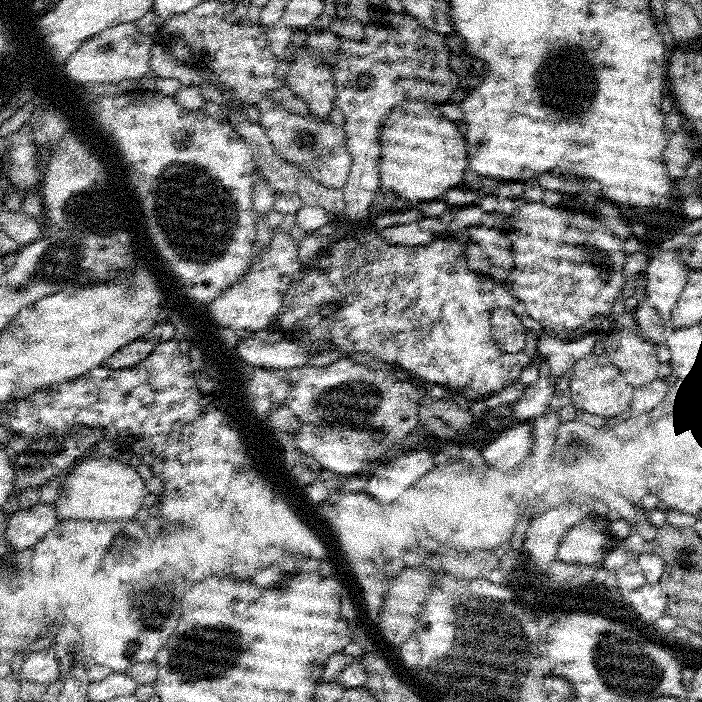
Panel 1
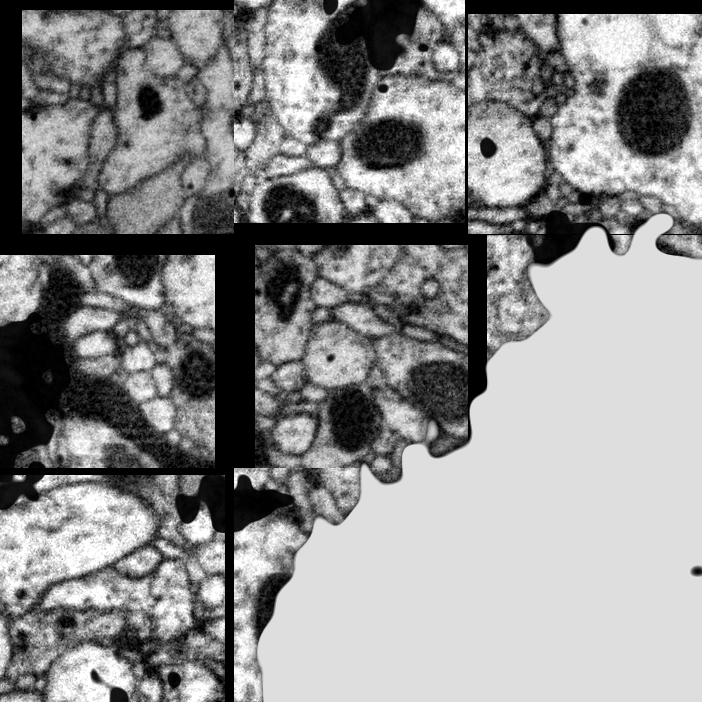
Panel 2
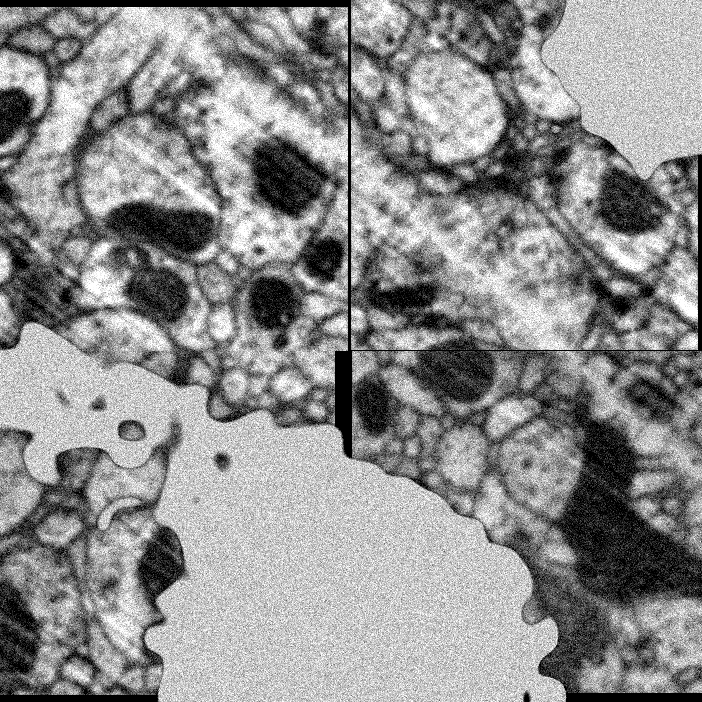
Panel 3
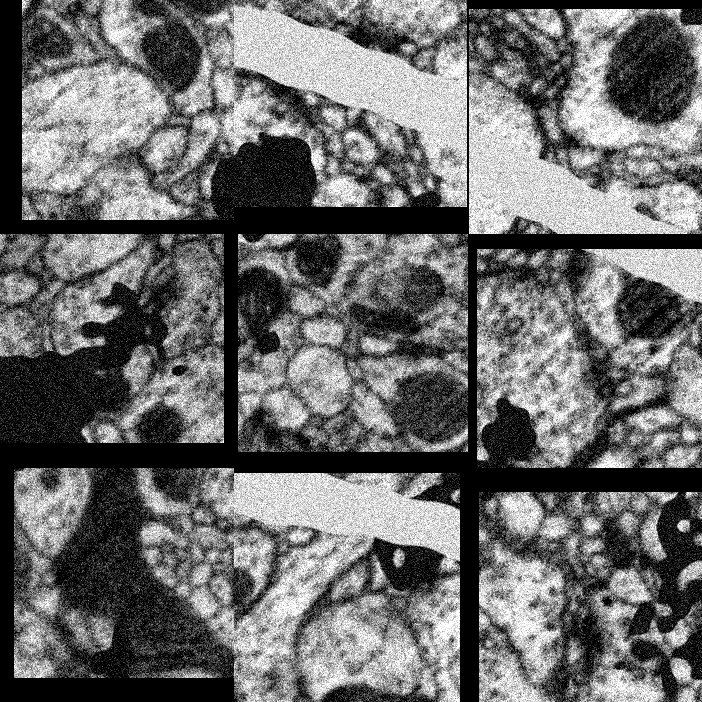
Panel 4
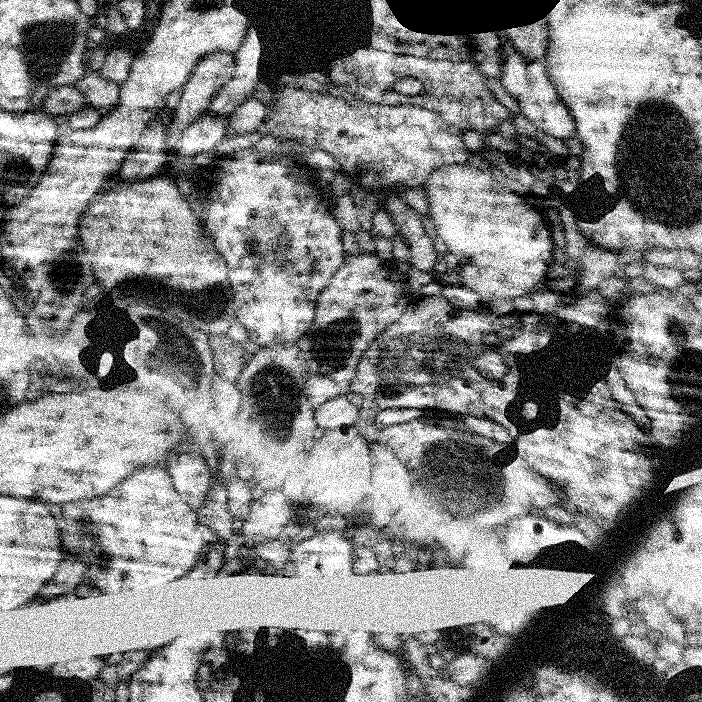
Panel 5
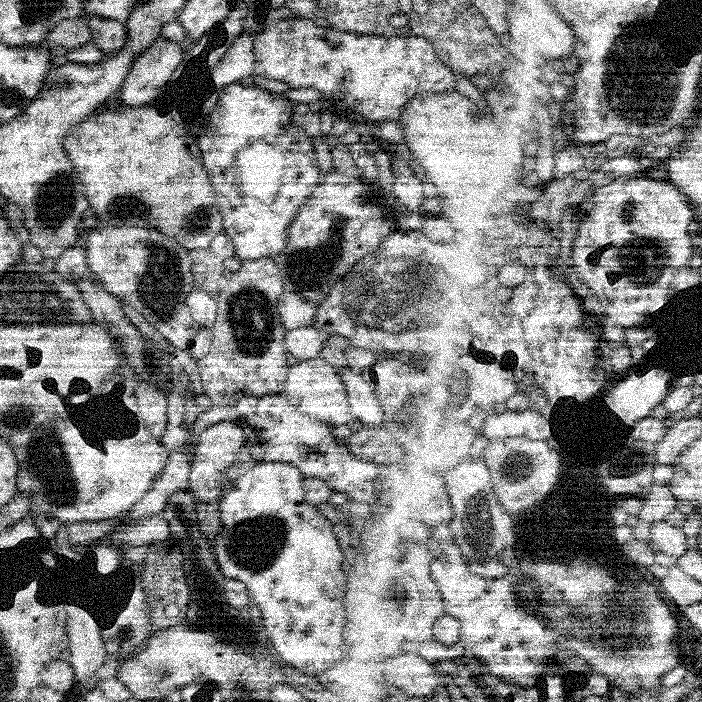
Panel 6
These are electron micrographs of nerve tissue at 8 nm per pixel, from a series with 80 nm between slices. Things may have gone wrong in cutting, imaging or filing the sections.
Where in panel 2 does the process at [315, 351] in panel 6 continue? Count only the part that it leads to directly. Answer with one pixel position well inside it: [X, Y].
[362, 319]

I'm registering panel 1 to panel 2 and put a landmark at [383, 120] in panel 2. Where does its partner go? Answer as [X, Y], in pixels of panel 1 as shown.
[189, 632]

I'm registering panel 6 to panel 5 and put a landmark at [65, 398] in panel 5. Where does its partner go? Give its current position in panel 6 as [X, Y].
[33, 327]

